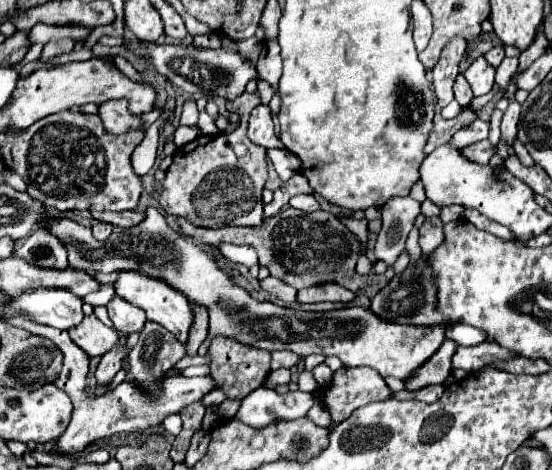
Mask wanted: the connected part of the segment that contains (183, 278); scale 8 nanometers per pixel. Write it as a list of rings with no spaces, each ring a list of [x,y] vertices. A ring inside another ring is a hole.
[[[148,207],[146,219],[130,229],[114,227],[106,243],[98,243],[92,237],[90,227],[84,227],[68,217],[46,221],[44,227],[66,247],[68,263],[82,271],[122,271],[122,269],[142,269],[146,275],[166,279],[172,287],[178,287],[190,303],[206,305],[210,309],[210,329],[208,335],[234,335],[240,343],[254,345],[258,349],[290,349],[302,357],[310,353],[336,355],[346,367],[372,367],[382,377],[410,379],[410,375],[422,367],[444,343],[444,325],[400,325],[386,321],[370,311],[370,307],[344,307],[334,311],[296,311],[288,307],[278,307],[268,301],[252,299],[244,289],[234,285],[228,273],[218,265],[196,265],[190,247],[178,243],[168,249],[168,231],[172,231],[156,207]]]

